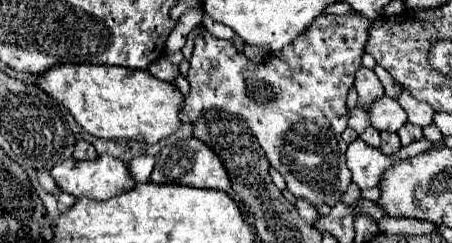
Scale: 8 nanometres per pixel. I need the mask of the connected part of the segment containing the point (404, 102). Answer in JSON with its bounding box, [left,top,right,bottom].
[396,85,434,127]

